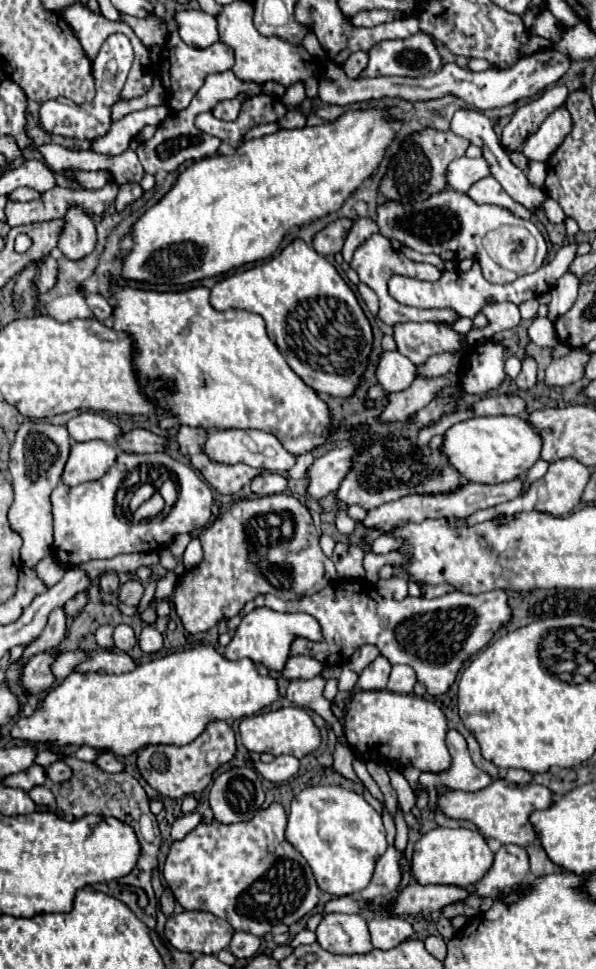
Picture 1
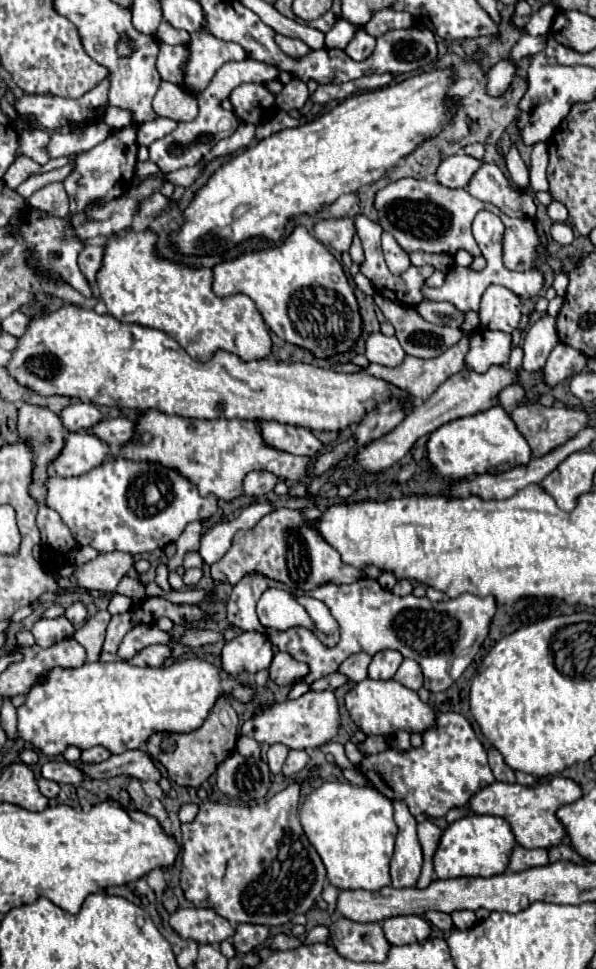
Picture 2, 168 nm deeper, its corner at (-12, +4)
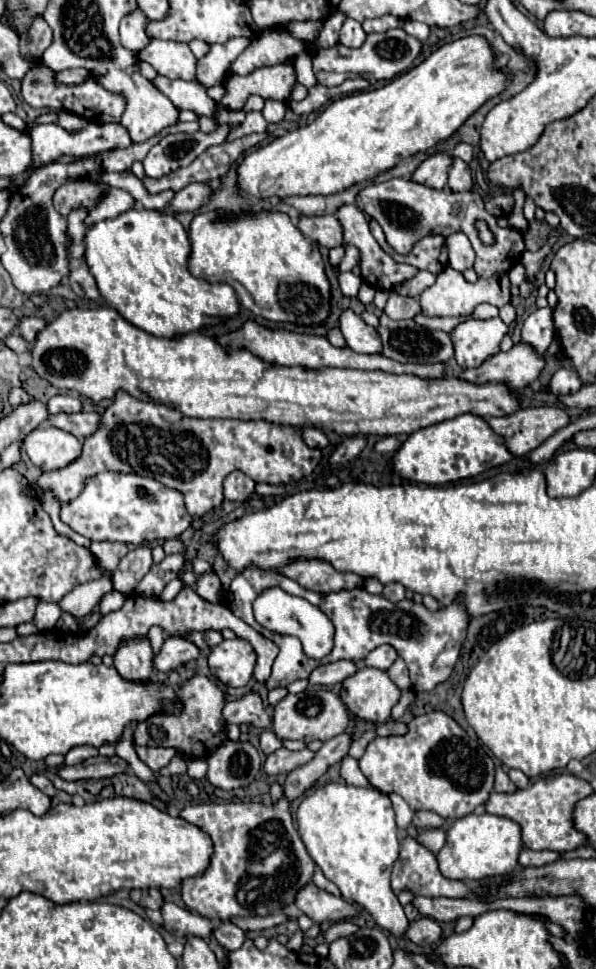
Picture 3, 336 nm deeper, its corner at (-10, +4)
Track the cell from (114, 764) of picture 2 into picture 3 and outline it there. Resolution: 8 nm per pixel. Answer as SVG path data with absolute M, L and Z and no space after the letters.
M134 747L136 749L136 753L138 753L138 757L154 771L154 773L158 773L162 767L166 767L170 761L172 761L172 757L174 757L174 751L170 751L170 749L164 749L164 747Z

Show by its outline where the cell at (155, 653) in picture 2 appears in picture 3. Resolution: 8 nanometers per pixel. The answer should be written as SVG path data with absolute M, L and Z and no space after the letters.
M168 637L158 655L154 655L154 669L156 671L172 671L200 655L198 647L180 637Z

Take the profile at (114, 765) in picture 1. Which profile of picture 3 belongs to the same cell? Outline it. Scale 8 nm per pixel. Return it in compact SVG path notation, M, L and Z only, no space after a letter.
M82 745L82 747L74 747L66 753L66 765L78 765L78 763L84 763L86 759L90 757L98 757L98 749L96 747L90 747L90 745Z

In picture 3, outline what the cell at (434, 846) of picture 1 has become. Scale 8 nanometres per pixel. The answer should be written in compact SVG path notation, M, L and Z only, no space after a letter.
M470 813L452 823L452 827L446 833L446 843L436 857L440 873L446 879L472 883L512 873L518 867L520 849L522 849L520 827L512 819L488 813Z

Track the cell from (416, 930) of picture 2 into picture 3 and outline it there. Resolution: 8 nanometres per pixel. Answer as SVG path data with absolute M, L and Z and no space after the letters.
M422 917L422 919L412 921L404 935L406 935L406 939L410 939L416 945L432 945L434 941L440 939L442 929L440 929L440 925L434 919Z

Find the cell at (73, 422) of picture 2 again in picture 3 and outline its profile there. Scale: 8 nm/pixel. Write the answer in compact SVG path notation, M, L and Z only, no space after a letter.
M56 395L48 401L48 411L52 415L56 415L56 413L80 413L82 403L78 397L72 397L72 395Z

